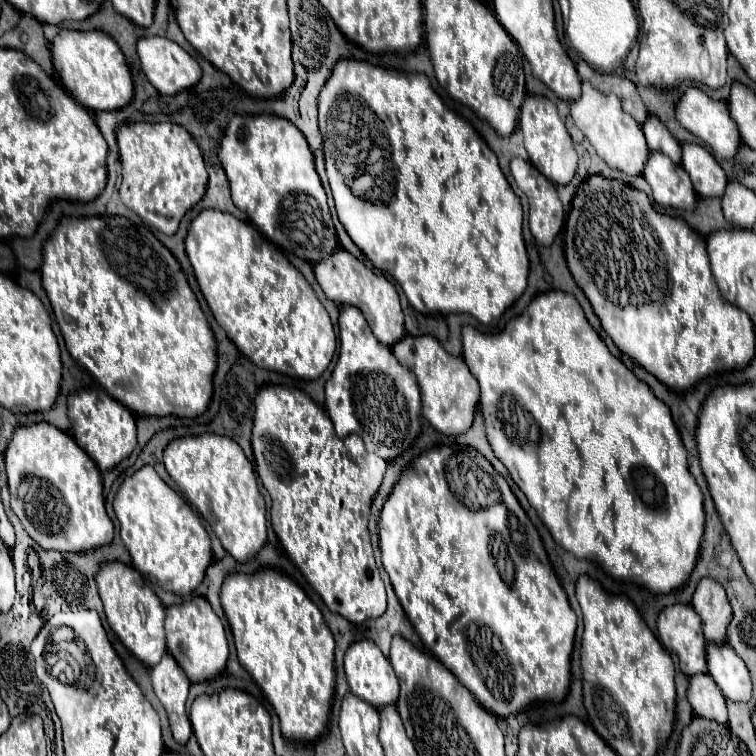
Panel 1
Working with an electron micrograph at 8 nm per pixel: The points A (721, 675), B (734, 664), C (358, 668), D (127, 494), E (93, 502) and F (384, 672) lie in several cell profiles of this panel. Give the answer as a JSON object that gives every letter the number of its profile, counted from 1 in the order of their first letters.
{"A":1,"B":1,"C":2,"D":3,"E":4,"F":2}

